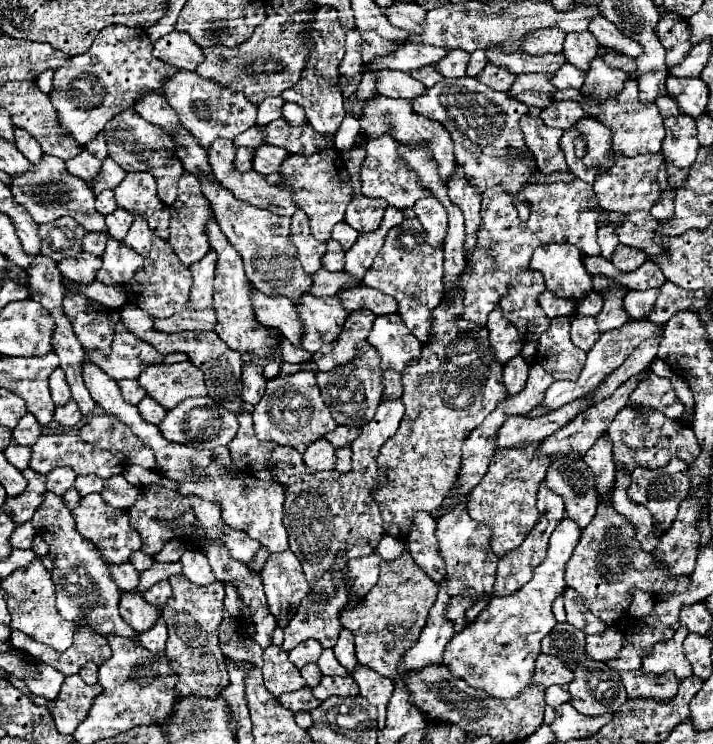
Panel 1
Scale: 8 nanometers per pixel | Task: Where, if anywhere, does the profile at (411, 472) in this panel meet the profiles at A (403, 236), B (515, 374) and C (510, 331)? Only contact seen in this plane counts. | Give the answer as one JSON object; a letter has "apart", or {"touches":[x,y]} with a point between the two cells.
{"A":{"touches":[432,322]},"B":{"touches":[503,381]},"C":{"touches":[491,347]}}

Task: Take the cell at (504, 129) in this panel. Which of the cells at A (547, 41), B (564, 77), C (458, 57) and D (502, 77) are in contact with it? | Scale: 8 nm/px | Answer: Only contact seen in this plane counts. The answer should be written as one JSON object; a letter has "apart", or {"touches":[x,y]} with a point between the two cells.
{"A":"apart","B":"apart","C":{"touches":[455,77]},"D":{"touches":[490,87]}}

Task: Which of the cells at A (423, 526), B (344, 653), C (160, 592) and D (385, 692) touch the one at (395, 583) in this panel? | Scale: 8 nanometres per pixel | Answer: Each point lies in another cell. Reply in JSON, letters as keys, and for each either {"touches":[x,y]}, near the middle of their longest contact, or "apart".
{"A":{"touches":[420,567]},"B":{"touches":[353,642]},"C":"apart","D":{"touches":[376,671]}}

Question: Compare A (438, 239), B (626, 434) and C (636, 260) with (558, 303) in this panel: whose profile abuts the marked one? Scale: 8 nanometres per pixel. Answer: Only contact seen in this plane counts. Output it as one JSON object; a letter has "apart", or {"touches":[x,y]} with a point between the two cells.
{"A":"apart","B":"apart","C":"apart"}

